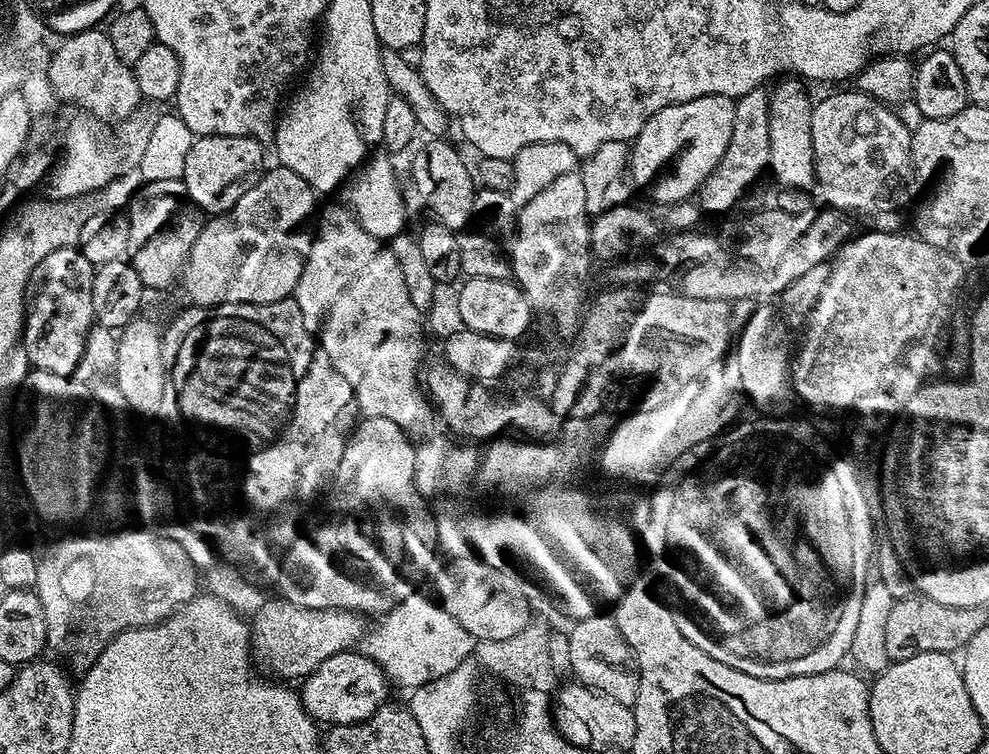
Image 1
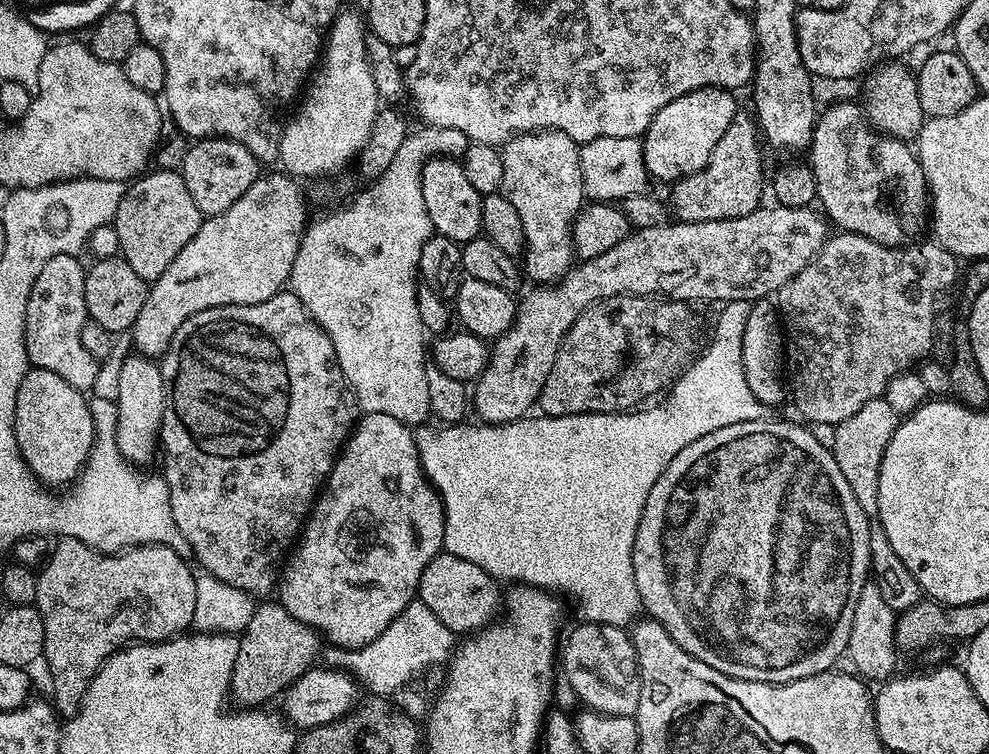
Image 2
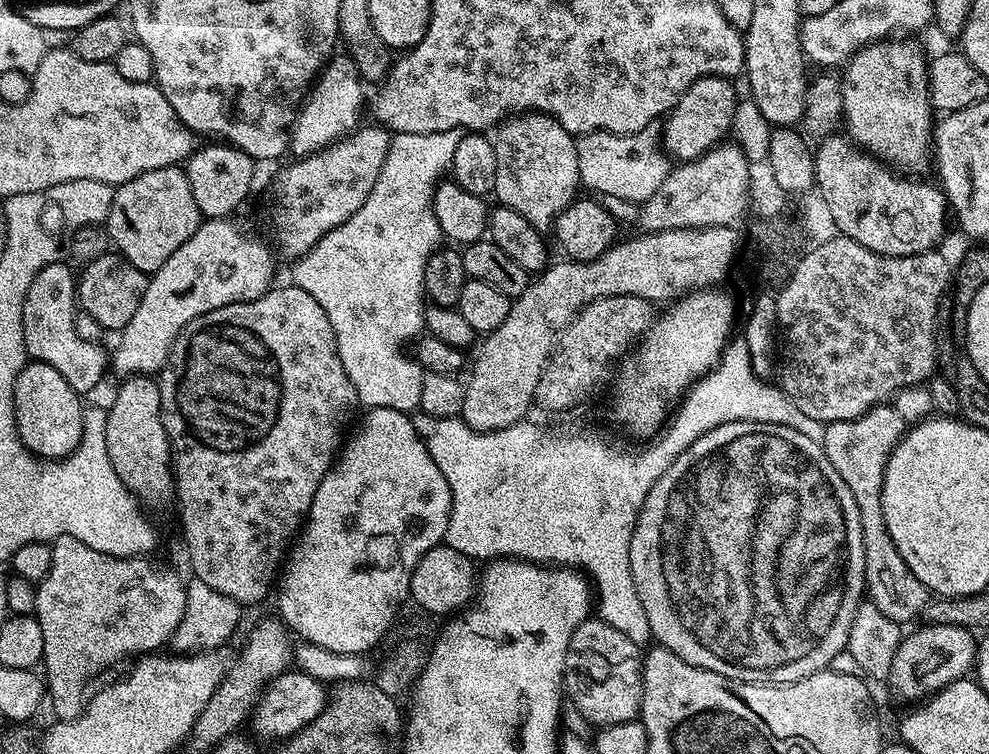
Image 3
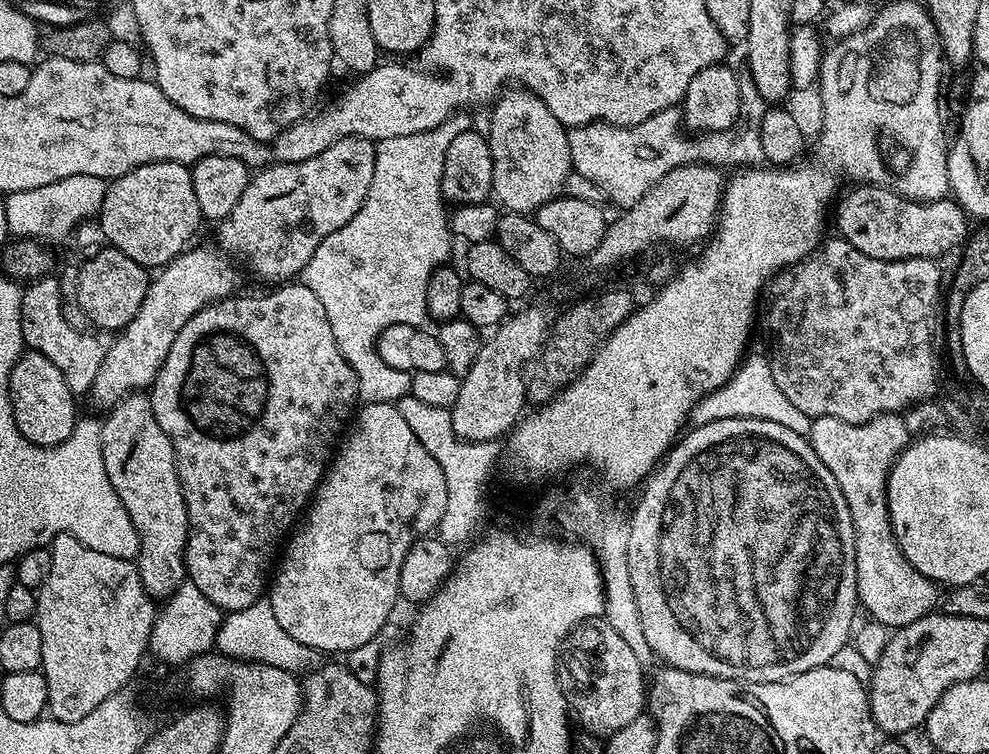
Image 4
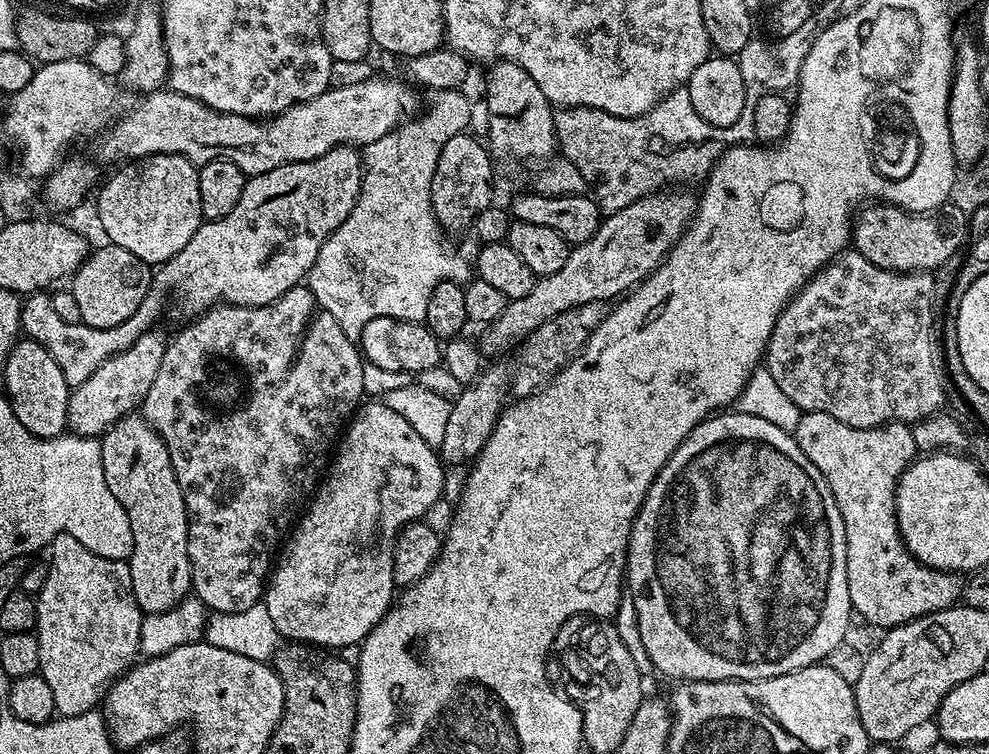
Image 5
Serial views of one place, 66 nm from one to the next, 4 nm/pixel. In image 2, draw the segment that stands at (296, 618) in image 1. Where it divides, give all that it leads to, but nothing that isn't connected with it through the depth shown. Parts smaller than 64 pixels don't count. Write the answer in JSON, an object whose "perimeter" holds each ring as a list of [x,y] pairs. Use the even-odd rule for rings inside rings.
{"perimeter":[[[260,602],[255,605],[255,612],[253,616],[250,618],[249,624],[244,628],[244,631],[239,633],[238,639],[240,645],[238,646],[238,658],[234,658],[234,670],[232,671],[232,686],[230,689],[230,696],[233,701],[236,700],[237,705],[243,706],[244,708],[255,708],[257,706],[267,705],[267,700],[272,700],[279,697],[281,694],[287,692],[288,687],[291,684],[295,684],[296,679],[298,679],[302,674],[306,674],[308,669],[313,667],[317,663],[318,657],[322,652],[322,636],[321,633],[317,632],[316,629],[311,628],[308,624],[303,624],[302,622],[298,622],[289,614],[287,610],[285,610],[283,604],[279,602],[273,602],[273,604],[264,604],[268,602]]]}

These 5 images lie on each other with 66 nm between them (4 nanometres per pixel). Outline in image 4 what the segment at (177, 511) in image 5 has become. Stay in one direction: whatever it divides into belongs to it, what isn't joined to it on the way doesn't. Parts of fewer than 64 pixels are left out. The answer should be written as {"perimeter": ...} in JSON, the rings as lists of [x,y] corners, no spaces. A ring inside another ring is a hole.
{"perimeter":[[[143,391],[125,395],[105,416],[108,417],[103,417],[100,426],[102,462],[106,466],[106,478],[110,486],[114,486],[114,494],[118,494],[122,506],[126,506],[126,514],[130,514],[130,522],[134,522],[134,530],[140,539],[140,551],[135,553],[134,563],[142,578],[142,586],[153,598],[172,597],[186,580],[184,547],[188,544],[188,511],[176,469],[174,446],[166,430],[158,426],[151,399]]]}

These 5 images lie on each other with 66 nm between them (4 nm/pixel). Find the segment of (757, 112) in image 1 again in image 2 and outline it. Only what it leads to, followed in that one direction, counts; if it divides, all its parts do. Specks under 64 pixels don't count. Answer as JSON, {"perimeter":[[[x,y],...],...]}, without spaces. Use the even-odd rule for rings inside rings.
{"perimeter":[[[743,118],[733,120],[710,162],[706,162],[698,174],[690,174],[671,185],[671,211],[676,211],[675,215],[681,220],[725,220],[742,218],[761,207],[764,192],[766,196],[766,176],[764,180],[764,156],[760,153],[760,144],[762,140],[753,121],[751,124]]]}

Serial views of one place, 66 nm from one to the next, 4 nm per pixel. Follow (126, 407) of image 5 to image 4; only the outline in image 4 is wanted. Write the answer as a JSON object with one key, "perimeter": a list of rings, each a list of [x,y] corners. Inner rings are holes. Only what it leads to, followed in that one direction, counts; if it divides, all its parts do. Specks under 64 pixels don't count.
{"perimeter":[[[192,246],[159,269],[149,283],[138,314],[122,334],[117,335],[120,337],[109,343],[106,358],[102,358],[102,366],[92,383],[90,399],[103,410],[111,410],[126,394],[139,392],[142,386],[150,386],[156,381],[162,362],[166,362],[166,354],[170,354],[170,346],[174,346],[174,338],[178,338],[178,330],[207,304],[227,300],[237,291],[240,272],[236,267],[237,261],[219,247]]]}

